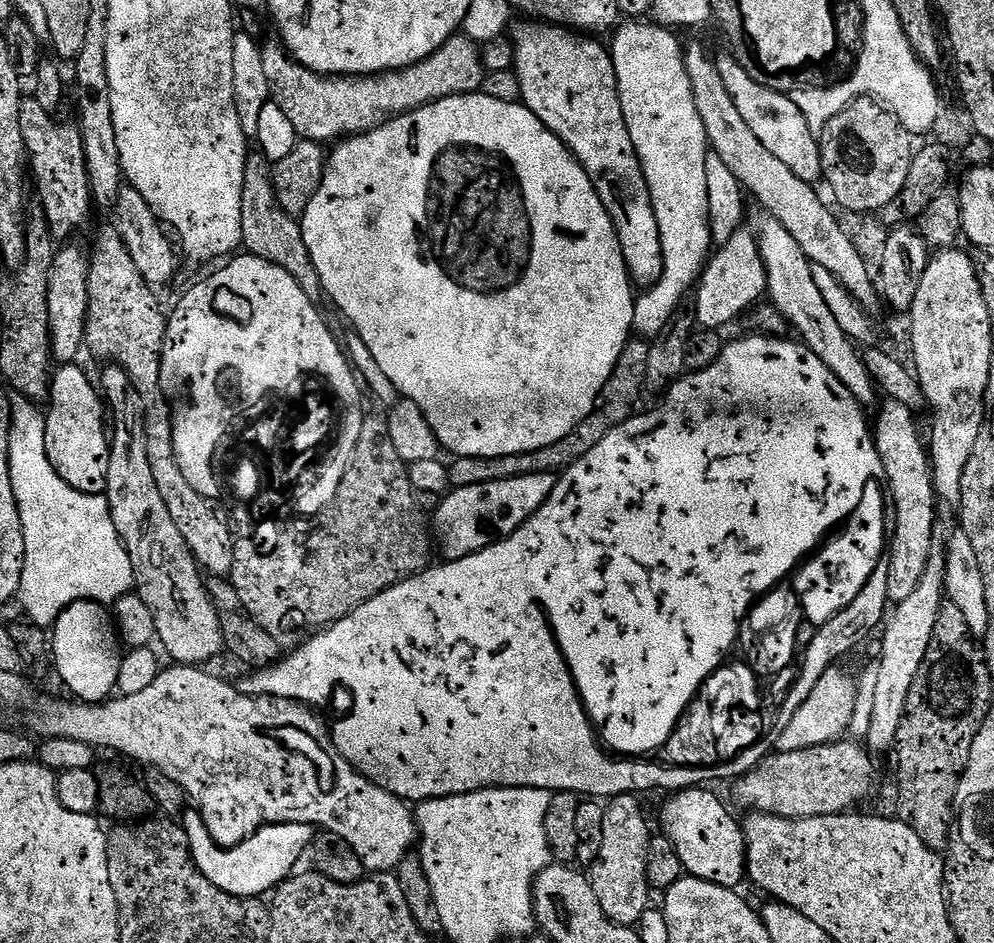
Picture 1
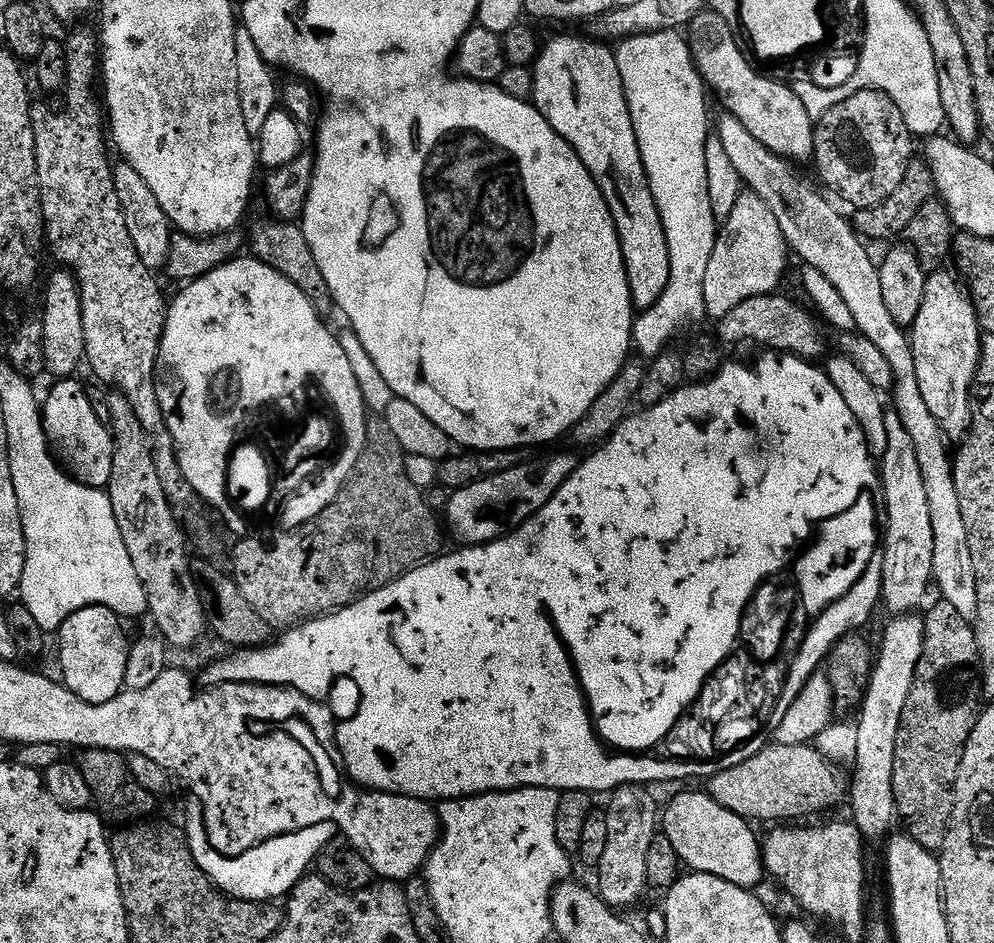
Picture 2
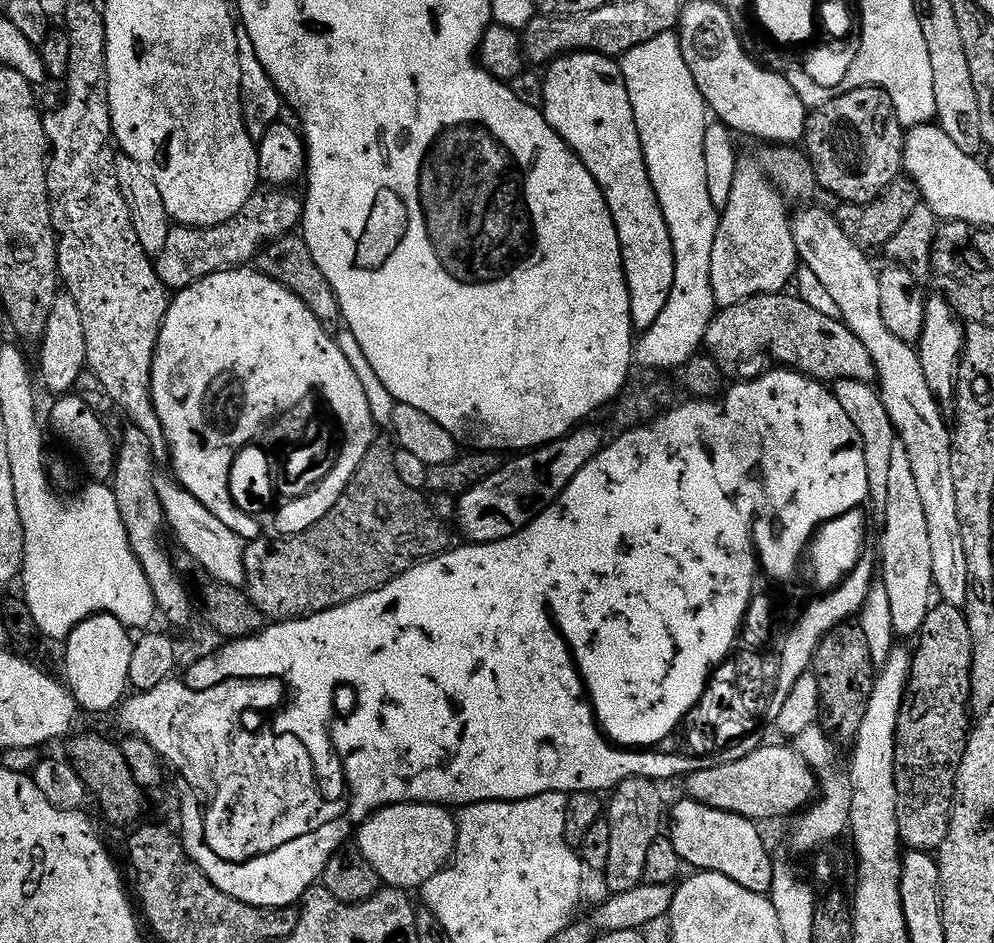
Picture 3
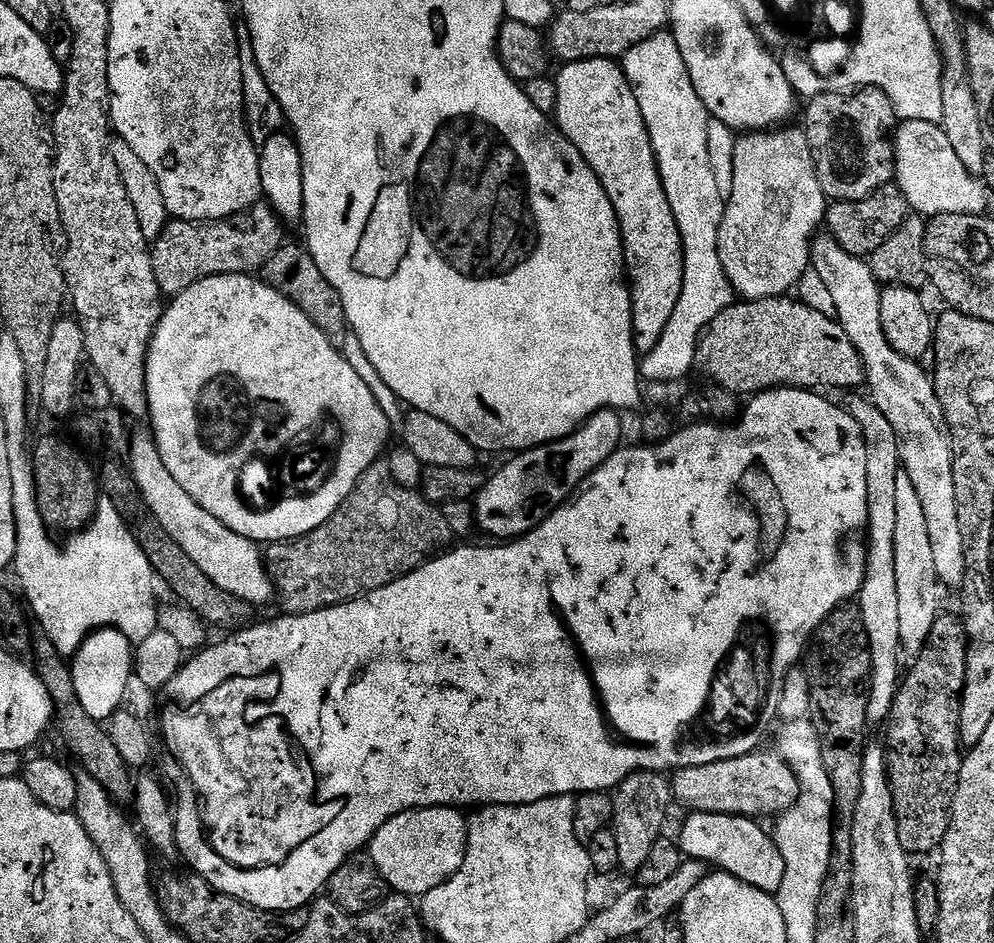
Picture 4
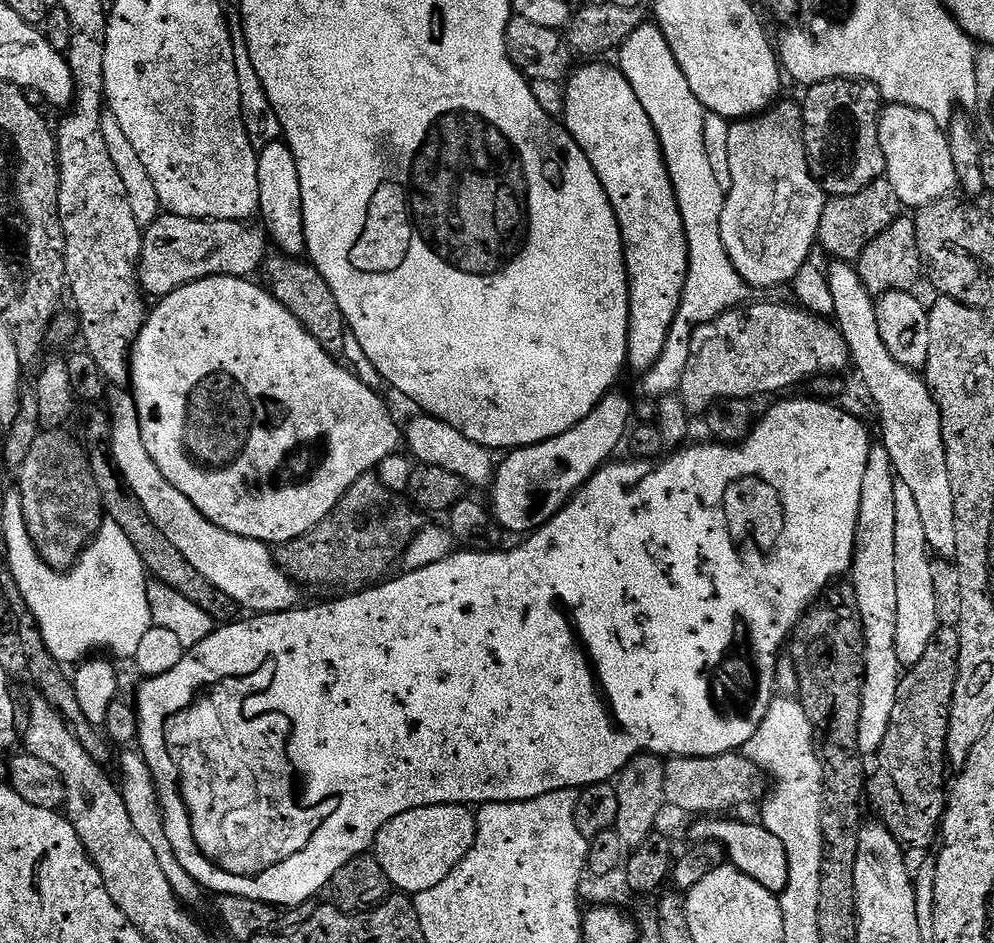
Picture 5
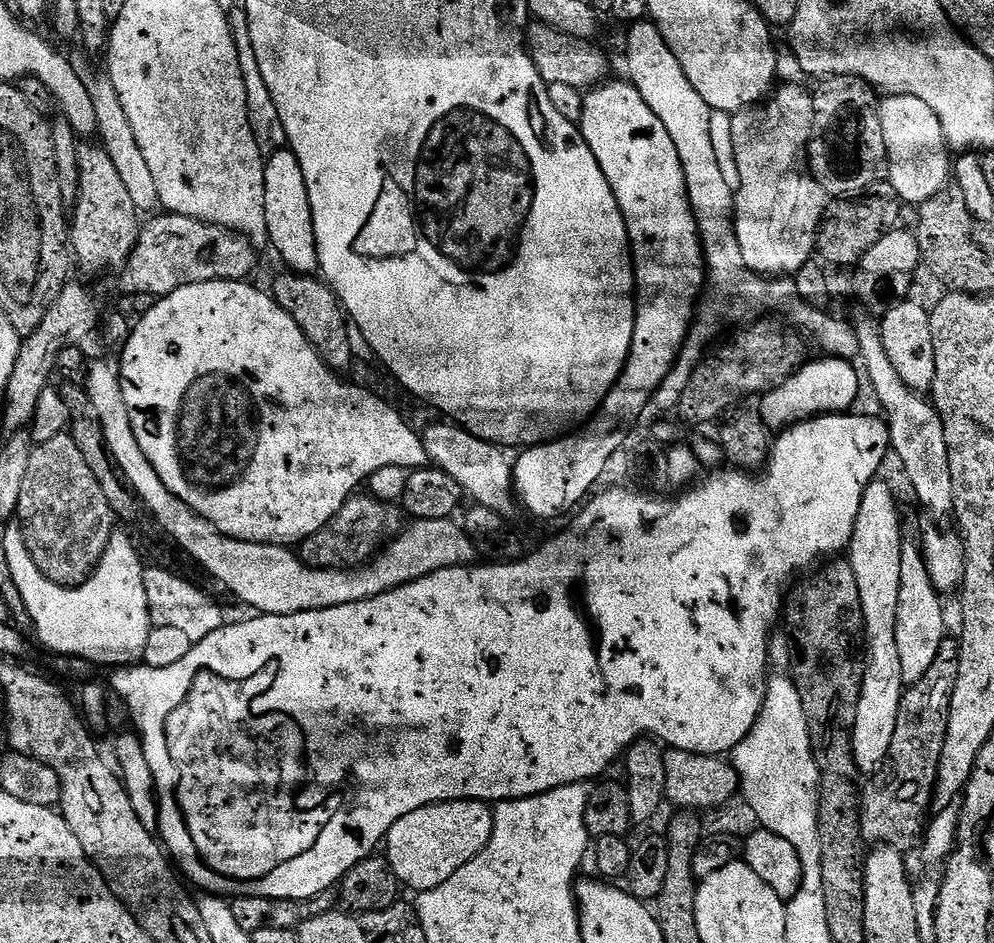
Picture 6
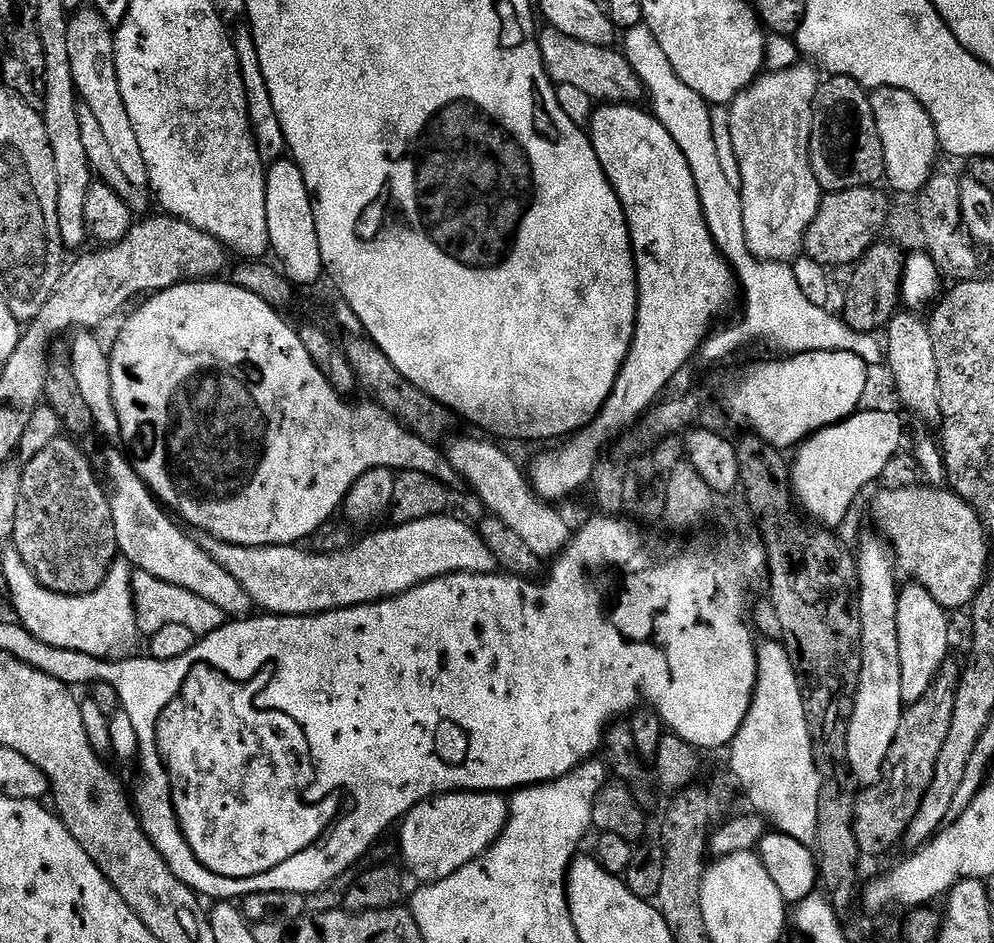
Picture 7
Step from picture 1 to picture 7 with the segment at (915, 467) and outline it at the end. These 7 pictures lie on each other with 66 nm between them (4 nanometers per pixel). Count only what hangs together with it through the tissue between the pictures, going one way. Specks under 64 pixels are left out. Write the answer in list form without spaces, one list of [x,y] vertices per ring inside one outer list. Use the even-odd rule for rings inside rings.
[[[905,583],[898,598],[898,659],[902,662],[902,698],[905,705],[918,702],[932,685],[940,667],[949,659],[949,613],[925,590],[921,584]]]

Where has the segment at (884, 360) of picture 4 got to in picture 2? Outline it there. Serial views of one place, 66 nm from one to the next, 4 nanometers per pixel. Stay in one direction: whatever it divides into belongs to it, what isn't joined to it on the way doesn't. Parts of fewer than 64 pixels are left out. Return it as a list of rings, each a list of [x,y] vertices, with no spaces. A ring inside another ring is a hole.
[[[724,114],[721,117],[717,124],[715,121],[714,135],[722,140],[723,149],[740,175],[742,184],[747,191],[758,194],[766,206],[770,206],[770,214],[778,218],[778,226],[789,249],[795,255],[797,252],[804,264],[814,266],[814,270],[826,274],[834,290],[842,294],[846,307],[850,309],[850,315],[856,323],[856,332],[870,338],[870,342],[882,350],[886,362],[890,362],[896,378],[894,410],[914,442],[914,454],[918,454],[918,467],[922,470],[922,482],[926,482],[926,499],[930,502],[930,526],[934,526],[934,588],[941,592],[939,595],[943,600],[958,610],[958,614],[962,614],[962,618],[975,621],[978,614],[978,582],[974,578],[974,558],[970,558],[966,521],[962,519],[962,506],[958,503],[958,490],[954,486],[953,457],[950,452],[948,456],[949,445],[940,423],[934,418],[930,406],[926,406],[926,398],[922,398],[922,386],[918,386],[918,374],[914,370],[909,333],[900,328],[898,322],[890,318],[890,310],[886,310],[880,269],[877,261],[872,261],[868,253],[869,245],[856,231],[853,221],[849,217],[847,220],[819,187],[811,188],[792,169],[795,167],[789,161],[762,146],[762,142],[758,142],[758,138],[754,138],[754,134],[750,134],[750,130],[746,130],[746,126],[742,126],[742,122],[733,116]]]

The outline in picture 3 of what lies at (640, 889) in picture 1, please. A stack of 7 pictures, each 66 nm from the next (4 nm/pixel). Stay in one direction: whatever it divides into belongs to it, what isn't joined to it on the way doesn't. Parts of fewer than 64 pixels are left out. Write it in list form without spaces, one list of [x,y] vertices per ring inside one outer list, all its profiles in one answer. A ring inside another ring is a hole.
[[[635,776],[611,789],[612,801],[606,804],[606,819],[610,826],[610,859],[606,861],[602,873],[602,879],[608,883],[609,893],[634,890],[644,883],[646,853],[661,835],[660,819],[666,816],[666,804],[664,808],[660,788],[661,785],[655,780]]]

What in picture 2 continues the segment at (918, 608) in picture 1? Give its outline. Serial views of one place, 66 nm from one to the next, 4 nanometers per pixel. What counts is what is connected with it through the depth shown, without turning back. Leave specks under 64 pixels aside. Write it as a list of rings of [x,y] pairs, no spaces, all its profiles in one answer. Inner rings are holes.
[[[900,614],[892,618],[884,628],[880,648],[878,644],[872,677],[864,692],[864,701],[858,709],[858,754],[854,765],[856,778],[852,778],[850,782],[850,820],[856,825],[861,836],[869,841],[876,840],[879,836],[887,837],[893,831],[892,820],[894,824],[897,819],[894,798],[894,750],[902,722],[902,710],[906,710],[906,698],[910,698],[910,686],[914,686],[914,674],[918,670],[918,662],[923,653],[924,616]]]

